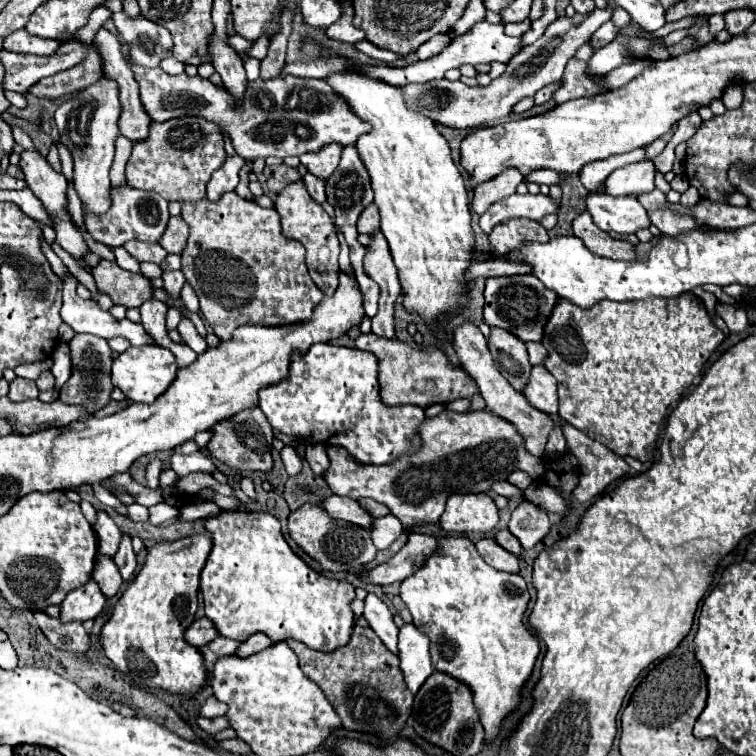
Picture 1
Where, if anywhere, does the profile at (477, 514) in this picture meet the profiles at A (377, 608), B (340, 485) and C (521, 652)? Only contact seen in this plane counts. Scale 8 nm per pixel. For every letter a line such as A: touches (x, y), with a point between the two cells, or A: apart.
A: apart
B: touches (458, 493)
C: touches (455, 534)

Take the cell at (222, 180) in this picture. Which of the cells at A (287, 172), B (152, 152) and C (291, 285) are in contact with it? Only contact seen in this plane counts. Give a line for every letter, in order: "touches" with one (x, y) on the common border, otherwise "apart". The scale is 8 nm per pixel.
A: apart
B: touches (213, 172)
C: touches (219, 197)

